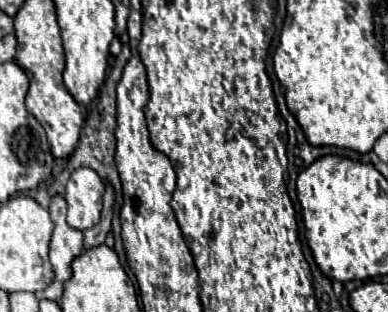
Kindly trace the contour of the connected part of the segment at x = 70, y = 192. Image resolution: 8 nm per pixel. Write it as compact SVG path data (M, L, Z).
M79 168L71 174L65 190L67 224L77 230L89 230L99 222L105 186L95 170Z

